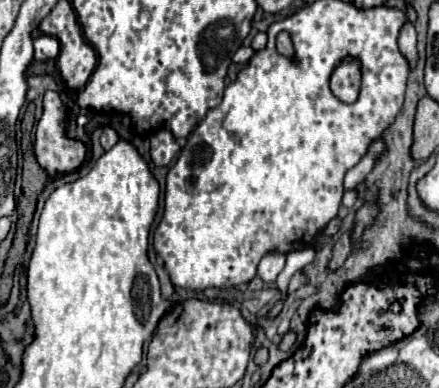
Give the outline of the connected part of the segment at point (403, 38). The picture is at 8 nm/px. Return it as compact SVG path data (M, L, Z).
M410 20L404 22L400 36L398 36L398 46L400 52L408 58L408 62L416 62L416 32L414 32L414 24Z

